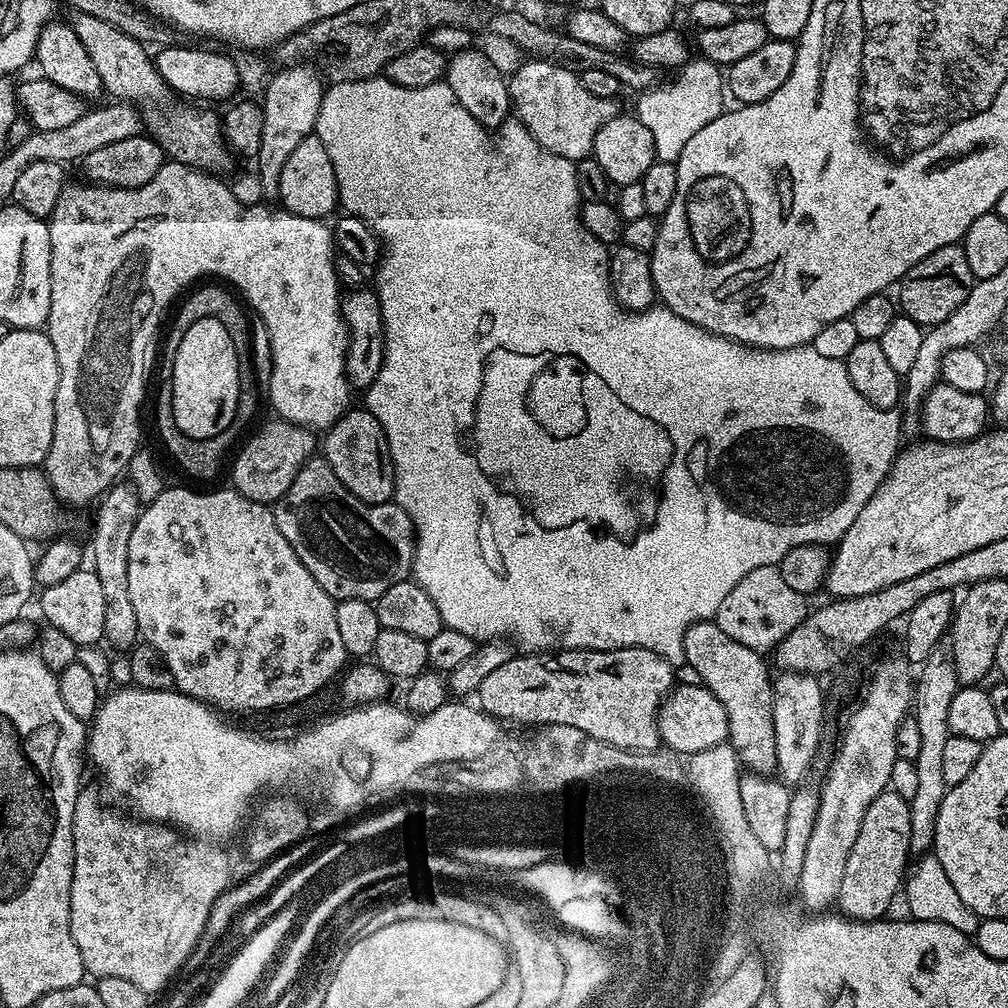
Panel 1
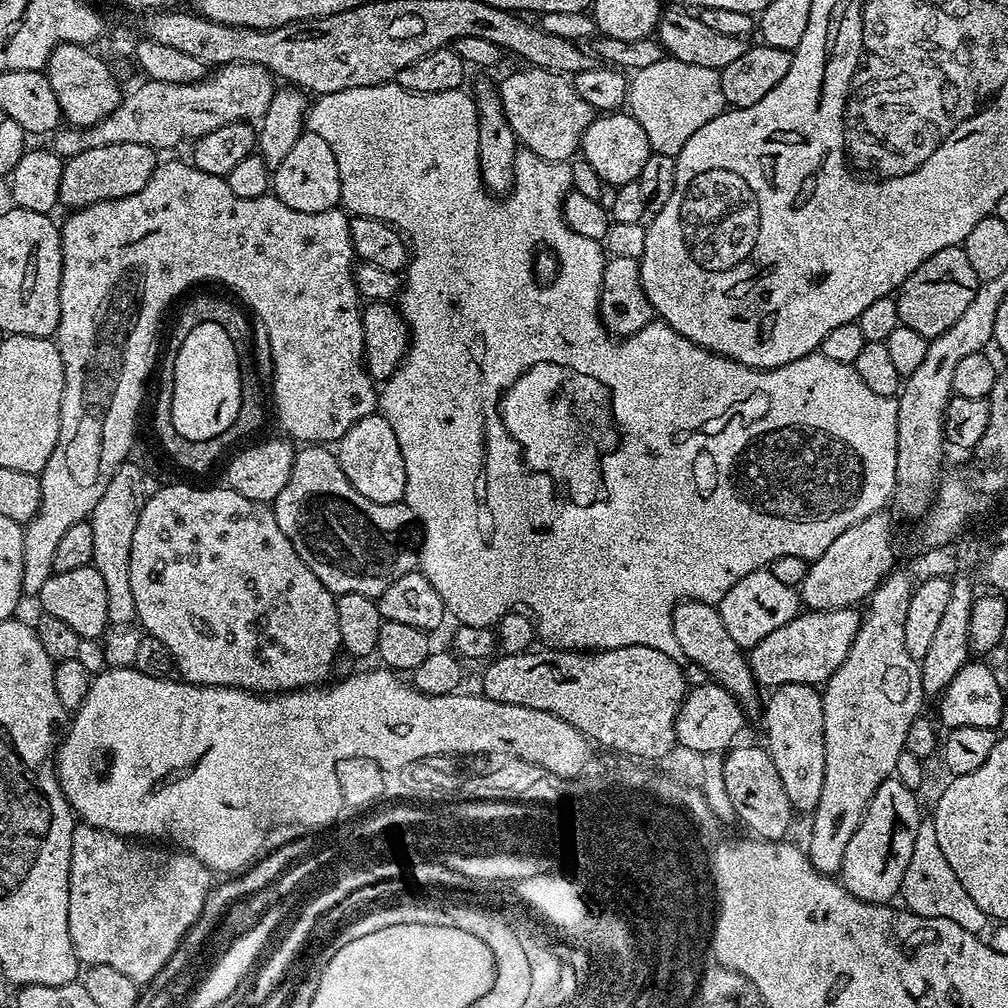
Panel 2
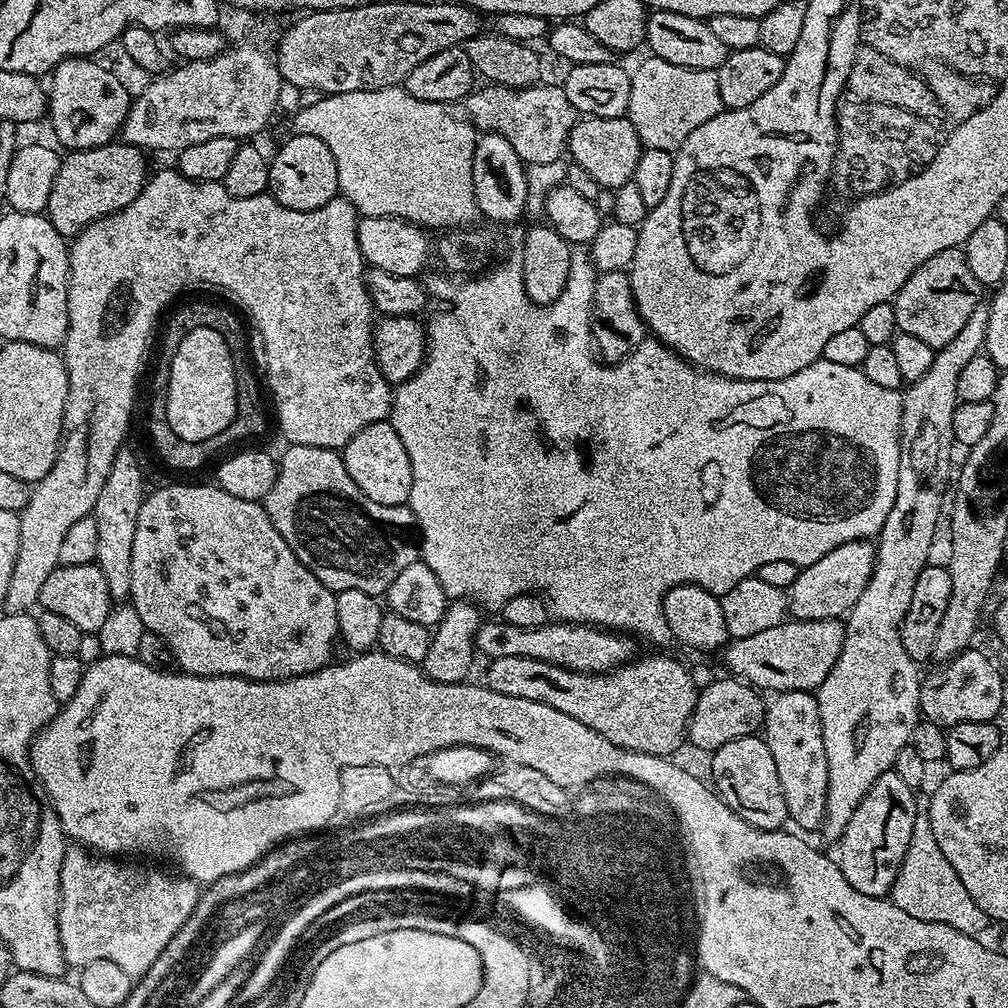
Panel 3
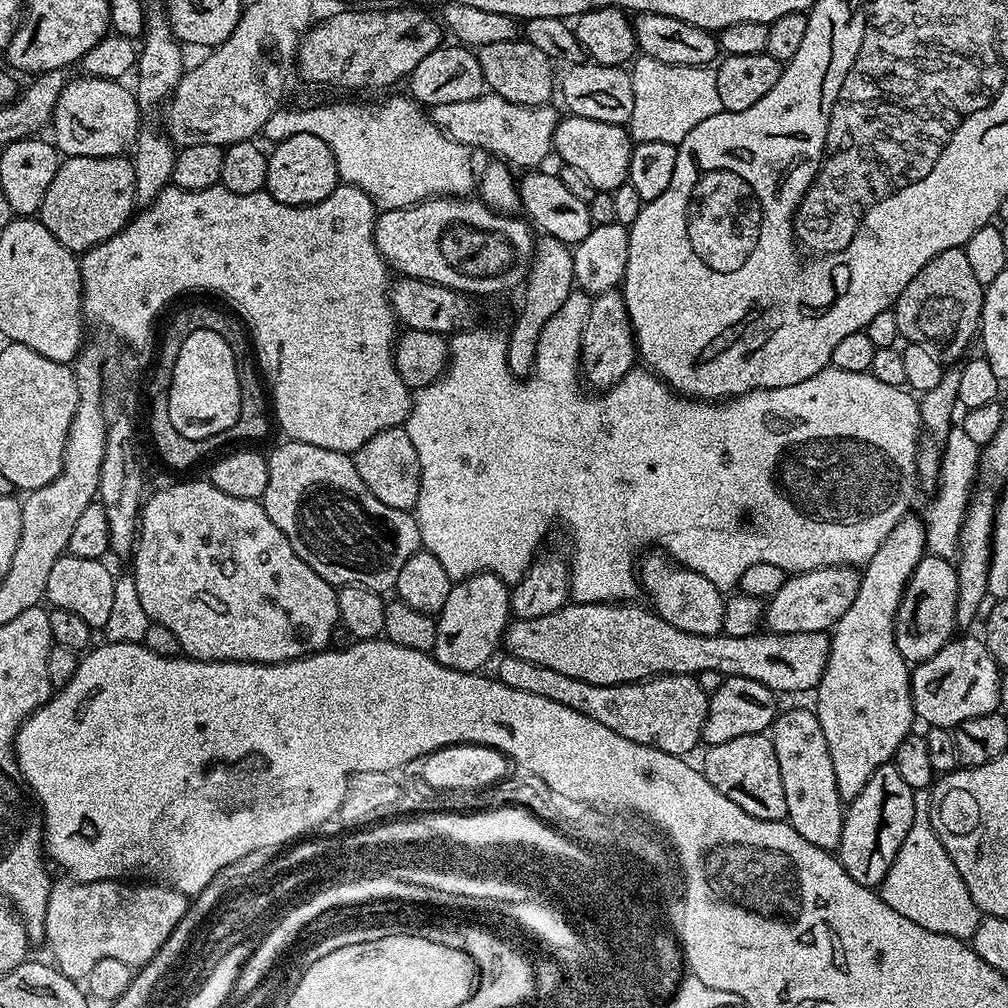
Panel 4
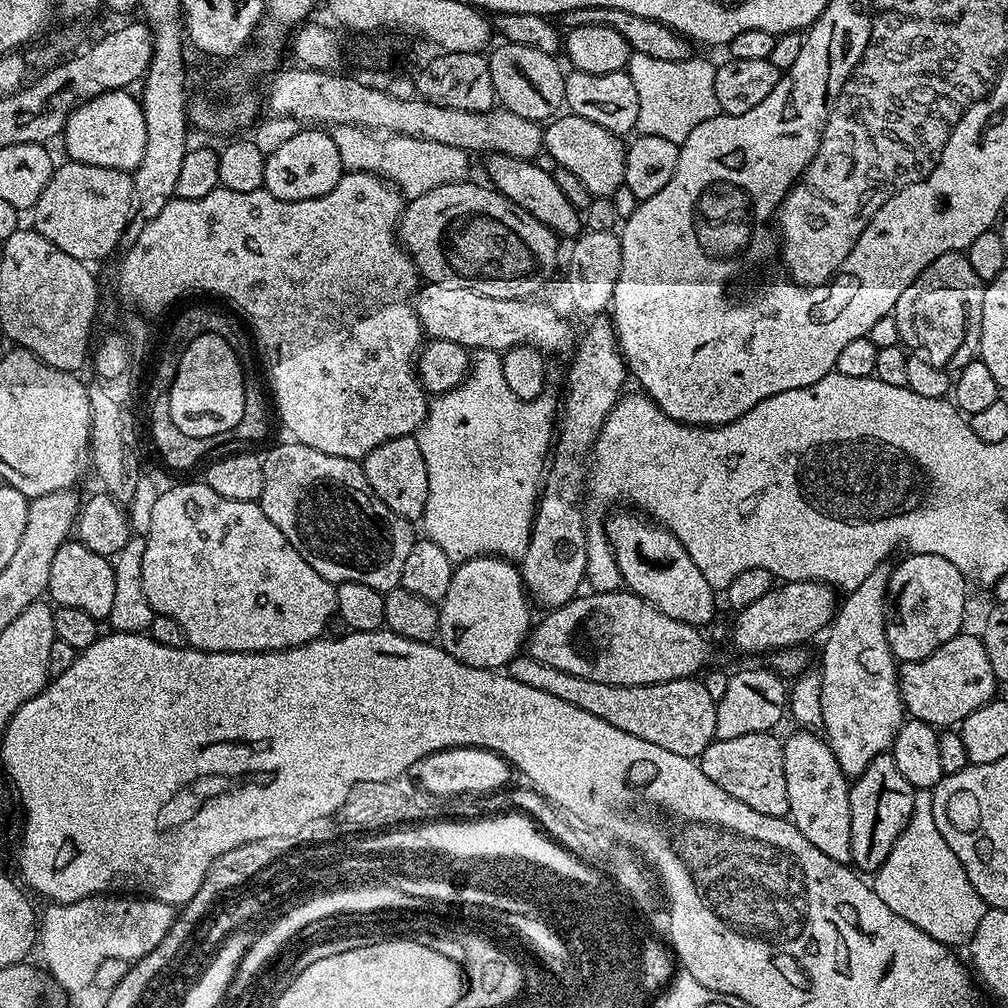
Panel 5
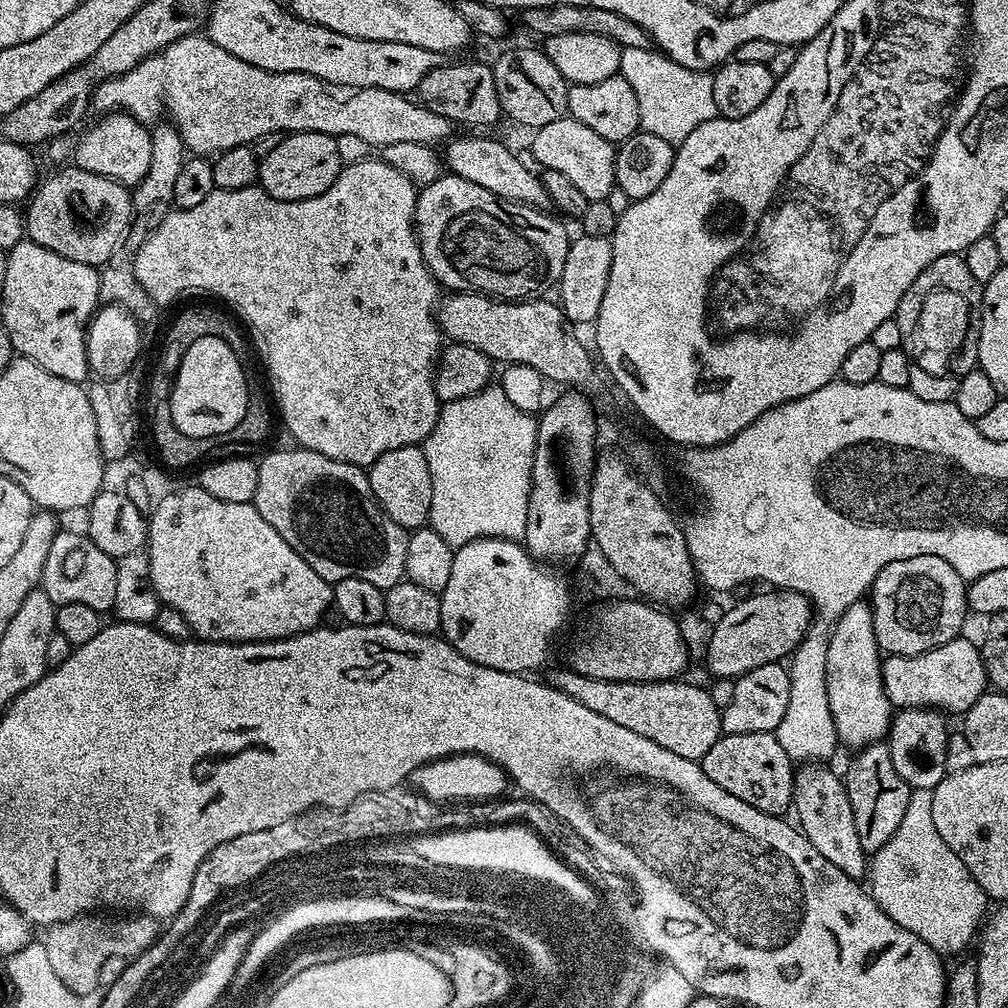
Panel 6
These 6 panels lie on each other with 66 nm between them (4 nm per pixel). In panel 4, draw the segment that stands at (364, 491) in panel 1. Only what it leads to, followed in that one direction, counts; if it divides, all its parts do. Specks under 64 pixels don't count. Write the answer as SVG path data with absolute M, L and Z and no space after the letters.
M387 428L368 442L354 454L358 478L366 482L370 494L378 498L386 506L403 512L415 509L418 502L418 490L420 489L420 467L418 466L418 453L414 450L414 444L410 442L410 436L405 428Z

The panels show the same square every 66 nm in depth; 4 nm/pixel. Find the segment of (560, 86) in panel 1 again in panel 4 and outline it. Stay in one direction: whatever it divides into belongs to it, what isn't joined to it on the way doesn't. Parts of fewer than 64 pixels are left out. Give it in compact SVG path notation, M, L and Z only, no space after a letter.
M485 91L483 96L474 98L470 102L450 102L449 104L434 104L430 108L430 118L450 138L454 138L459 144L464 144L473 150L481 148L484 152L492 152L495 157L503 160L505 164L513 169L536 170L549 155L553 155L554 134L558 123L558 115L548 104L538 106L522 106L514 102L506 102L506 98L496 95L495 92Z

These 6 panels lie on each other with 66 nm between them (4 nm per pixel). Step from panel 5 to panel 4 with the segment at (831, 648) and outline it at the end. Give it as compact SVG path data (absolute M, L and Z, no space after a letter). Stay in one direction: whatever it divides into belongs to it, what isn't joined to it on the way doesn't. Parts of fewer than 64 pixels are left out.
M905 514L896 523L894 530L886 534L886 542L878 546L874 558L870 558L868 563L863 565L858 594L854 594L850 610L842 614L842 618L830 632L826 670L814 689L814 711L822 726L826 746L830 746L830 762L834 762L834 778L840 799L844 802L850 802L858 798L858 794L862 794L862 786L870 782L870 774L874 774L878 766L889 763L895 757L898 746L902 746L902 742L913 731L910 665L898 650L894 630L896 611L904 587L914 574L918 562L924 559L927 547L928 530L925 521L921 517L919 520L912 514Z

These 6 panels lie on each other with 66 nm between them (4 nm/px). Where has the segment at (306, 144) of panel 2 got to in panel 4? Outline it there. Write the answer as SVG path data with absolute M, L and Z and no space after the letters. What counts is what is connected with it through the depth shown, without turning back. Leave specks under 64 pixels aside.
M294 134L287 136L284 140L275 145L276 149L271 149L268 157L268 182L266 191L283 204L317 204L320 200L325 200L338 187L338 177L336 175L336 159L326 142L322 138L314 138L314 134Z

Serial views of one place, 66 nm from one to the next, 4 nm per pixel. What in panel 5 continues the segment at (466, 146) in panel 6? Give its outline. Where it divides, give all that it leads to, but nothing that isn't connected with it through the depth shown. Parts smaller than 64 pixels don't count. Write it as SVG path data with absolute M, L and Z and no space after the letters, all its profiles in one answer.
M491 153L487 157L488 160L488 176L491 187L502 193L510 202L514 202L518 206L522 206L522 210L526 210L530 214L534 214L534 218L538 218L538 222L542 222L557 237L575 238L582 232L582 212L581 209L571 205L570 200L566 198L566 194L562 194L556 179L553 178L551 171L546 167L539 168L536 162L532 160L519 160L518 158L510 158L506 154Z

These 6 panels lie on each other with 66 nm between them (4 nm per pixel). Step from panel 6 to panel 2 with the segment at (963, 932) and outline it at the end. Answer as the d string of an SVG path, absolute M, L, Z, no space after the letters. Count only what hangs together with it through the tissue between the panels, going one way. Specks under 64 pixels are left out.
M931 818L921 819L918 826L918 834L914 838L914 854L910 854L910 866L906 866L899 899L907 911L926 918L950 918L950 922L958 922L962 930L980 934L990 924L990 917L978 910L978 906L974 906L974 898L962 890L958 874L950 870L950 862L946 862L946 854L942 854L942 846L938 846L938 834Z

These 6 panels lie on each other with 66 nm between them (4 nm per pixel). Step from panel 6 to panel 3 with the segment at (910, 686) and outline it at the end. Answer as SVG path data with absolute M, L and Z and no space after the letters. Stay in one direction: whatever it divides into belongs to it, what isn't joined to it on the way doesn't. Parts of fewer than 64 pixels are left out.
M959 652L953 660L936 666L920 682L920 714L939 728L949 729L958 722L992 722L1004 704L1004 680L984 652Z

